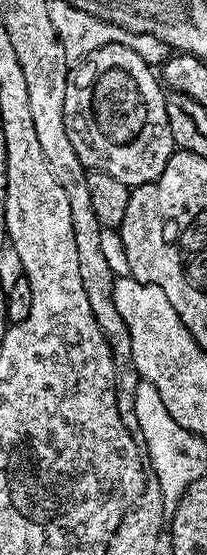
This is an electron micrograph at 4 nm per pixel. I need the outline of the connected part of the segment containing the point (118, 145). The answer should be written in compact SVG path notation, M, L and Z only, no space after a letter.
M109 44L93 50L70 73L63 103L63 121L69 142L72 143L73 150L77 150L77 158L81 158L84 168L113 174L113 178L129 186L147 184L156 180L161 170L165 170L177 147L170 134L164 85L160 77L151 72L154 72L152 65L146 64L141 54L135 52L129 44Z

